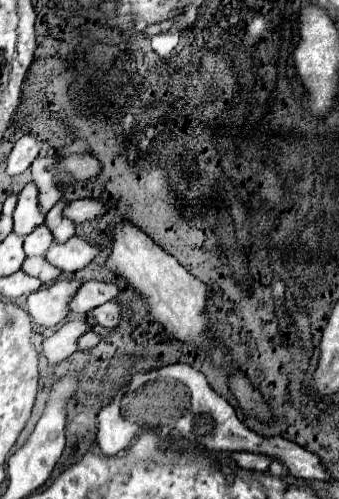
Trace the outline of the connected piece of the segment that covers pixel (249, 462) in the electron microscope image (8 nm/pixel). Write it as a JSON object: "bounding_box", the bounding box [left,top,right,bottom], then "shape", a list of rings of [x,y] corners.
{"bounding_box":[231,453,273,471],"shape":[[[231,453],[231,459],[237,463],[237,467],[253,471],[267,471],[273,461],[265,455],[255,455],[255,453]]]}

